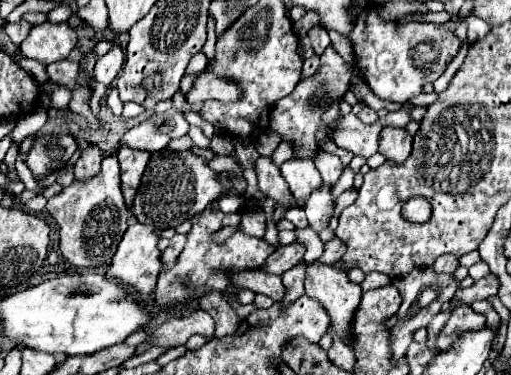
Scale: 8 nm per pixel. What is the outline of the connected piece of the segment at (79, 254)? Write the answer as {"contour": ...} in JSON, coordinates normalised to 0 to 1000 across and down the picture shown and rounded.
{"contour":[[[227,413],[204,419],[192,467],[125,499],[114,520],[94,531],[90,563],[117,605],[117,675],[149,712],[211,712],[231,664],[239,627],[250,611],[258,557],[247,552],[235,509],[235,445]]]}

